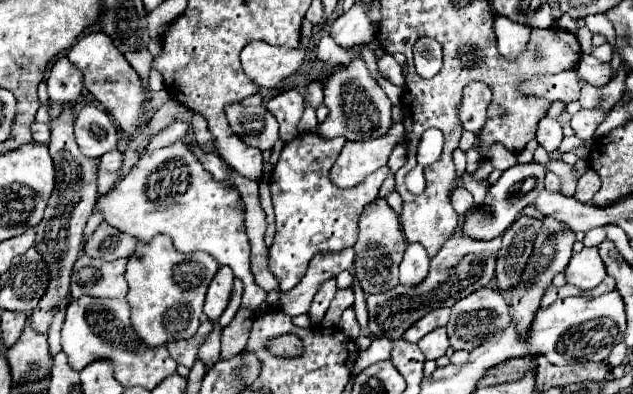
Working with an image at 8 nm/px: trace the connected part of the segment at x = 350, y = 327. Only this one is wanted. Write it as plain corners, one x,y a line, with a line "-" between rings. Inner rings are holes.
347,308
347,310
343,312
341,322
339,322
339,330
341,330
345,336
353,338
353,340
357,340
357,338
359,338
361,328
359,328
359,324
357,324
357,318
355,318
353,308

